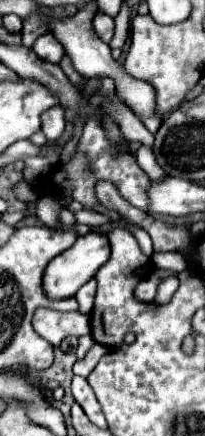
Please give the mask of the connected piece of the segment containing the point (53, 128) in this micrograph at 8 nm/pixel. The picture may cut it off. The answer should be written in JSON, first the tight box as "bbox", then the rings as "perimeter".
{"bbox":[41,105,63,143],"perimeter":[[[57,105],[57,107],[53,107],[53,109],[47,109],[43,115],[41,115],[41,129],[43,129],[43,133],[45,133],[45,137],[47,137],[47,143],[55,143],[59,137],[61,137],[61,133],[63,133],[63,109]]]}

